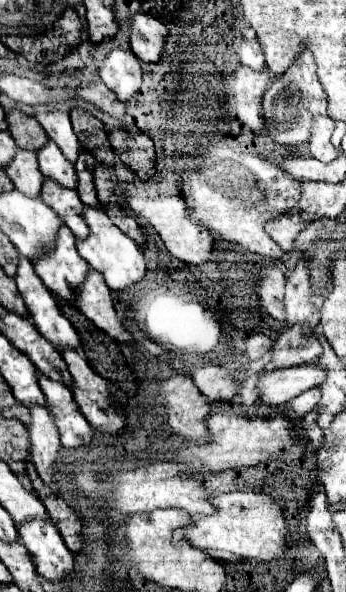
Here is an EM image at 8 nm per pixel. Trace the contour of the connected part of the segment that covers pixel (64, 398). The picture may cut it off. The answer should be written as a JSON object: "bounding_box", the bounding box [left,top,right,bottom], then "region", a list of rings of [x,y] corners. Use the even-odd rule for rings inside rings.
{"bounding_box":[39,374,93,448],"region":[[[39,374],[39,386],[47,398],[47,408],[53,414],[53,420],[61,434],[61,444],[65,448],[79,448],[91,442],[93,428],[85,420],[77,402],[73,402],[71,390],[61,384]]]}

